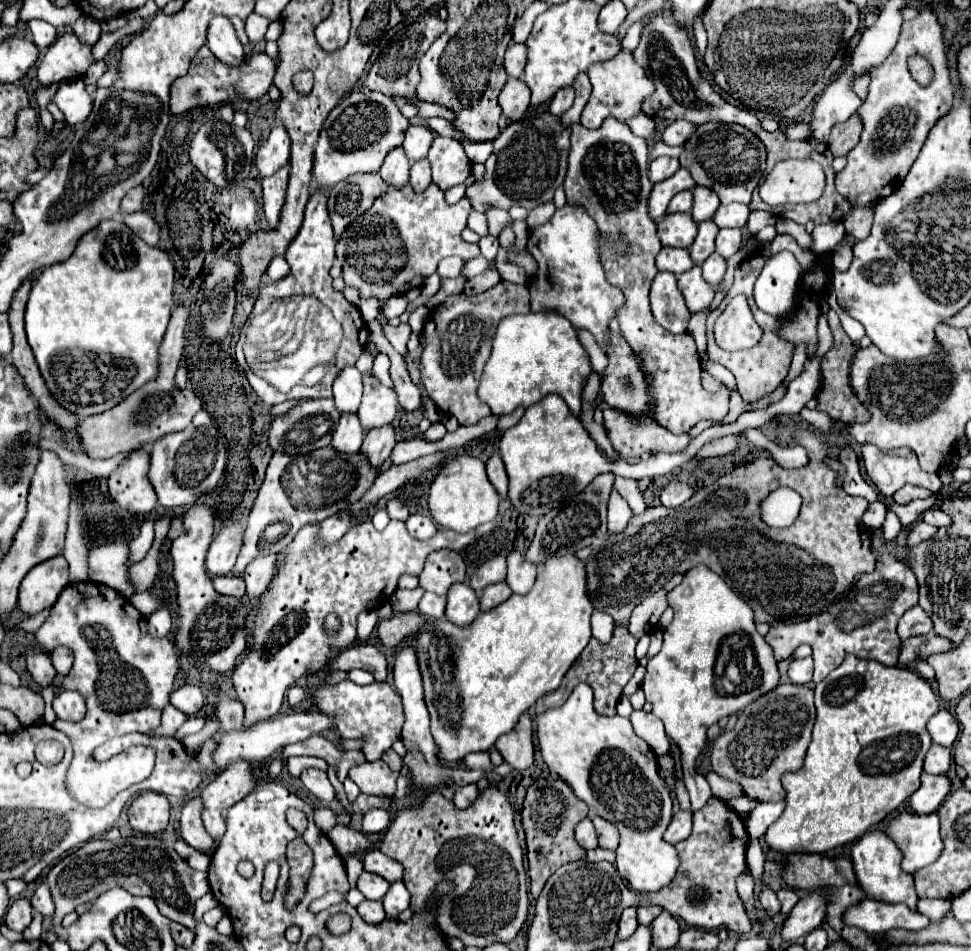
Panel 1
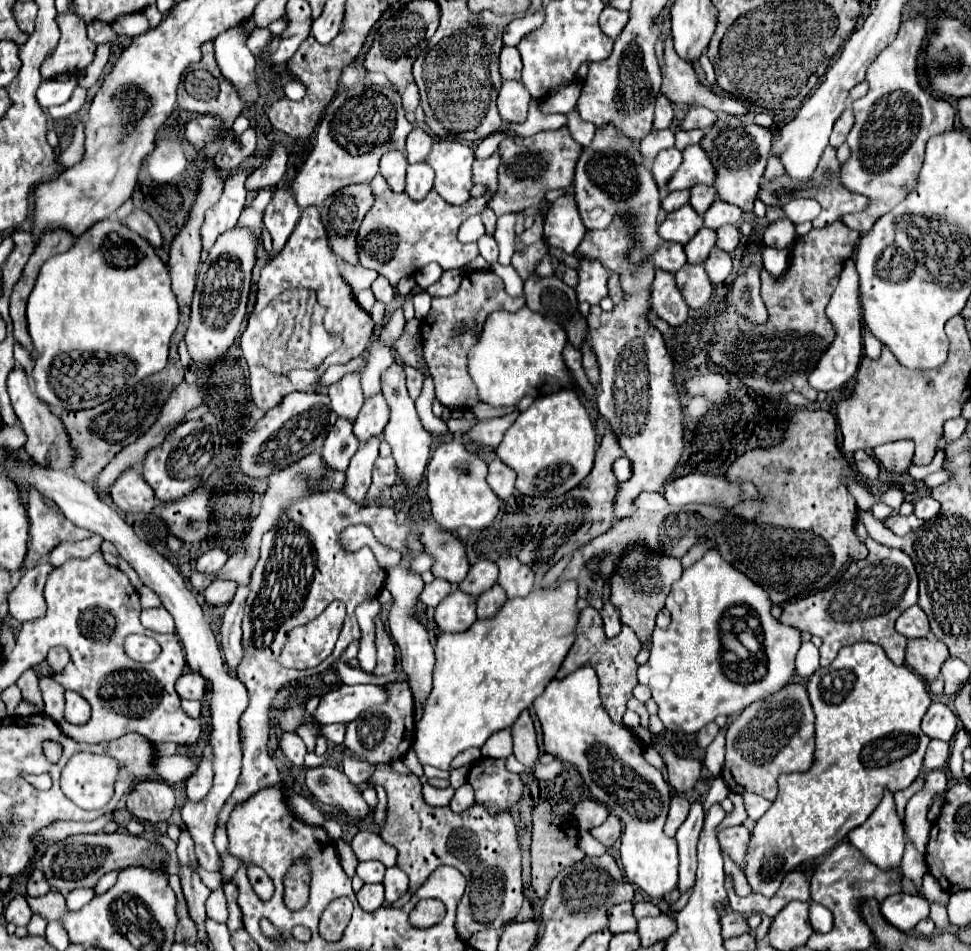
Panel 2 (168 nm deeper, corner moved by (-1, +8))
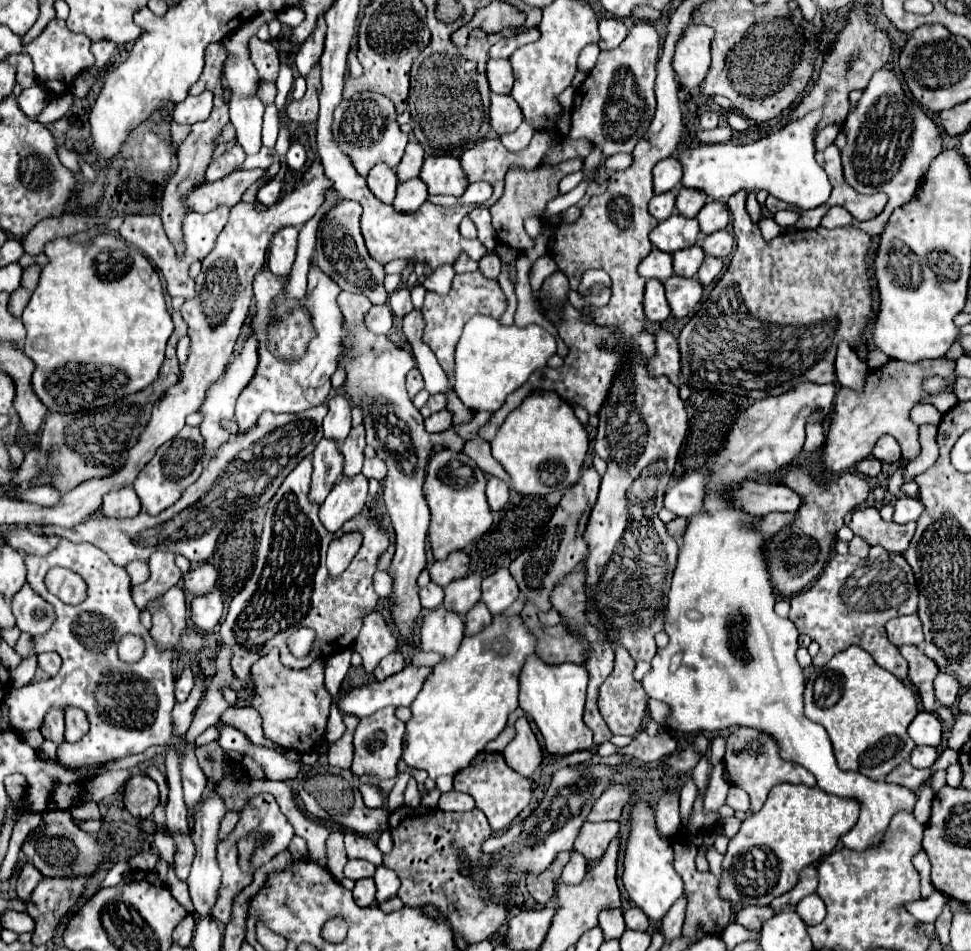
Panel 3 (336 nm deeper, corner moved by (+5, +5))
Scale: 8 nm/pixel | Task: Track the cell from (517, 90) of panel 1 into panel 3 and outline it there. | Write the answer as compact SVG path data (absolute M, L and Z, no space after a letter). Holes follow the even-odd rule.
M492 94L492 104L490 104L490 126L492 130L502 136L514 132L522 124L522 110L518 110L518 104L510 96L500 96Z

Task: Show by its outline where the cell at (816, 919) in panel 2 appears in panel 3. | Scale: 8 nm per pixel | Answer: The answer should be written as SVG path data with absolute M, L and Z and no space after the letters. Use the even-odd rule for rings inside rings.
M810 894L796 904L796 912L808 926L814 926L826 916L826 906L818 894Z

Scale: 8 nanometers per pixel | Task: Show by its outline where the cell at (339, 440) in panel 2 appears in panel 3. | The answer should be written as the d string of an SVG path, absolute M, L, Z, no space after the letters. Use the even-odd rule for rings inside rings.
M322 438L312 452L314 472L312 472L312 484L308 500L314 504L322 504L332 486L340 480L342 474L342 454L338 454L338 446L334 446L330 440Z

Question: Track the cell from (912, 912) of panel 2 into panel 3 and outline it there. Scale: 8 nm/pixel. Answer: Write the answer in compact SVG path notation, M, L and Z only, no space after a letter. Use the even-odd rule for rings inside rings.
M934 890L930 894L930 898L920 898L916 902L910 902L910 906L906 906L906 908L920 922L936 922L936 918L942 914L942 908L946 902L948 902L948 896Z

